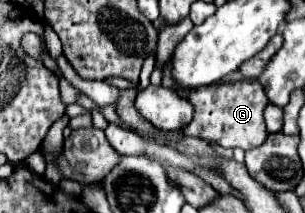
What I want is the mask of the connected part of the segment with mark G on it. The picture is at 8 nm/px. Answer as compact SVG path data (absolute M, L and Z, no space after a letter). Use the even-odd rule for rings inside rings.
M237 81L227 85L221 83L213 87L201 87L201 91L191 91L189 101L195 107L195 117L183 129L185 135L217 143L225 149L241 147L243 151L259 147L269 135L263 119L263 111L269 101L259 81Z

